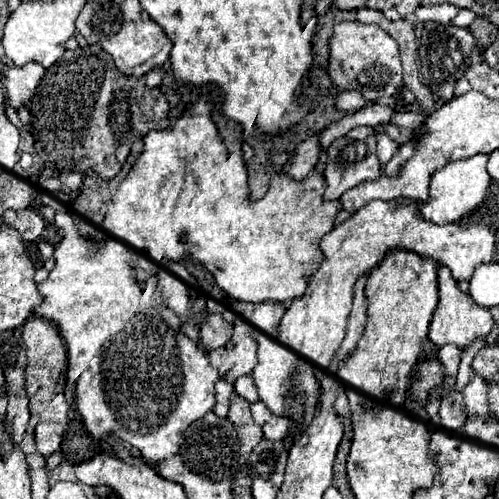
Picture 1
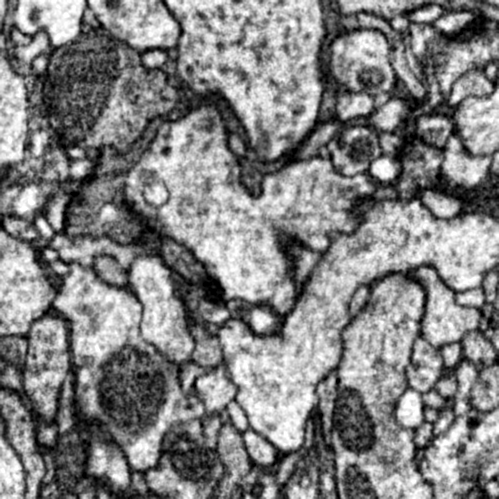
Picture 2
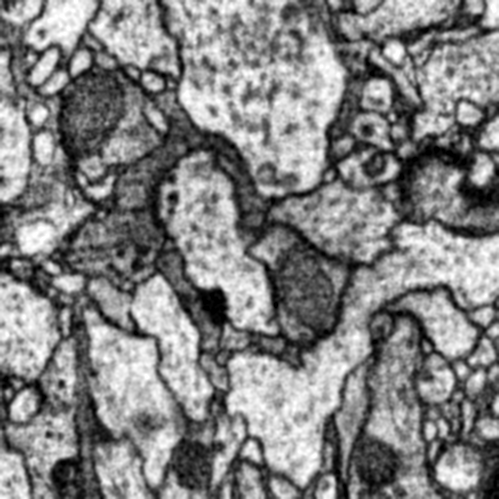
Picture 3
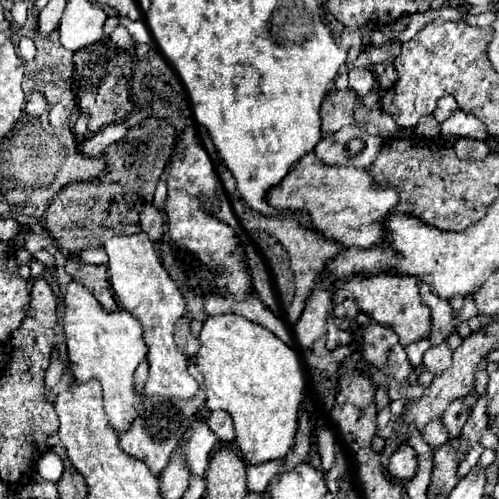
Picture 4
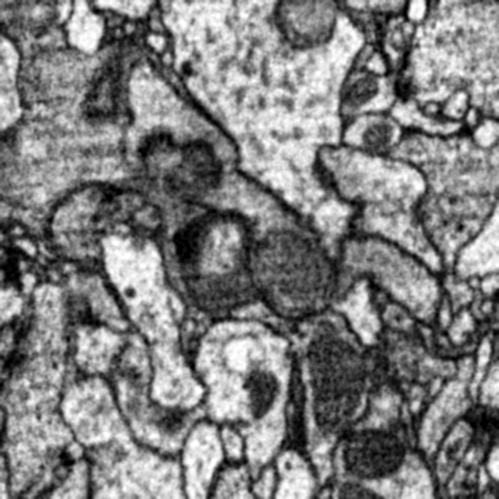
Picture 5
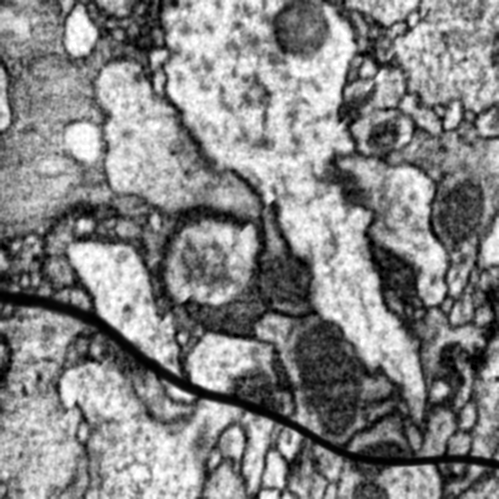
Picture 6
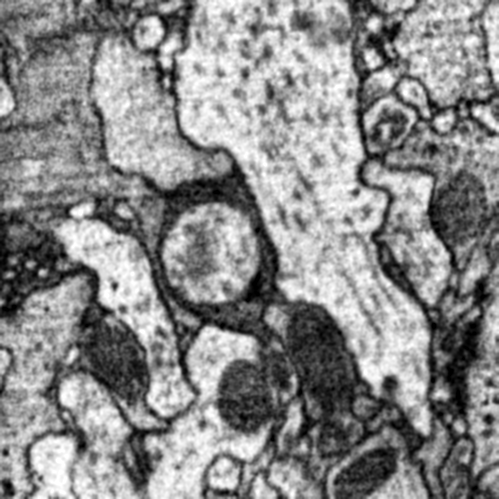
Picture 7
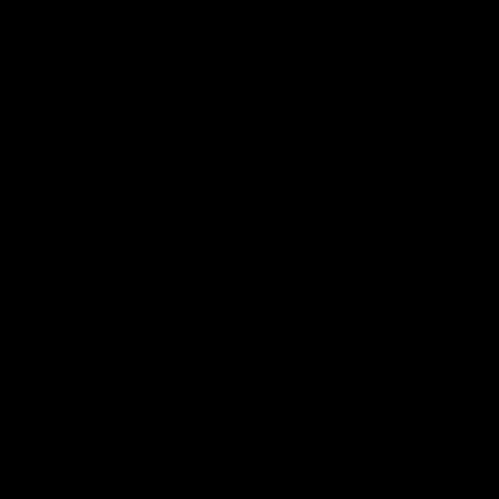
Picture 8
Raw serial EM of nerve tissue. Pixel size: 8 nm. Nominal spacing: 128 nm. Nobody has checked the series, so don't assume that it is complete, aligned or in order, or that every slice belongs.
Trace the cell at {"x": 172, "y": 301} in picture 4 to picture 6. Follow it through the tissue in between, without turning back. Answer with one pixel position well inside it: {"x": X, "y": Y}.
{"x": 124, "y": 297}

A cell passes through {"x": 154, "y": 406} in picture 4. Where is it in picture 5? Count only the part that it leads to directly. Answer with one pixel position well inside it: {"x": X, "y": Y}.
{"x": 165, "y": 434}

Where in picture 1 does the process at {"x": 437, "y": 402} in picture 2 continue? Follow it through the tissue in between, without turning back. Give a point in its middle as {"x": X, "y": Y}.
{"x": 453, "y": 410}

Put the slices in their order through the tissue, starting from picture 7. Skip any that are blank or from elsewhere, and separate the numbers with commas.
7, 6, 5, 4, 3, 2, 1

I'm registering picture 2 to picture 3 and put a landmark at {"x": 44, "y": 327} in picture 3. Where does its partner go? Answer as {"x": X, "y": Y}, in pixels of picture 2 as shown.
{"x": 32, "y": 292}

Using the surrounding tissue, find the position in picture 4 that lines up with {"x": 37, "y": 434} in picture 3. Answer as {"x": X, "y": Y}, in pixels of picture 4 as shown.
{"x": 9, "y": 394}

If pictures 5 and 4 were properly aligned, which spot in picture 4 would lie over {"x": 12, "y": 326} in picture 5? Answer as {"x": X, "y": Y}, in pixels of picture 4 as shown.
{"x": 2, "y": 322}

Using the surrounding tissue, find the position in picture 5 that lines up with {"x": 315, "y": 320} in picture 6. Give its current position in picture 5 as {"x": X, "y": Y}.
{"x": 316, "y": 311}

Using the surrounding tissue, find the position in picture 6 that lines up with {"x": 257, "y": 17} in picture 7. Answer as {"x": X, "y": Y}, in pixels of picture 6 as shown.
{"x": 251, "y": 28}

